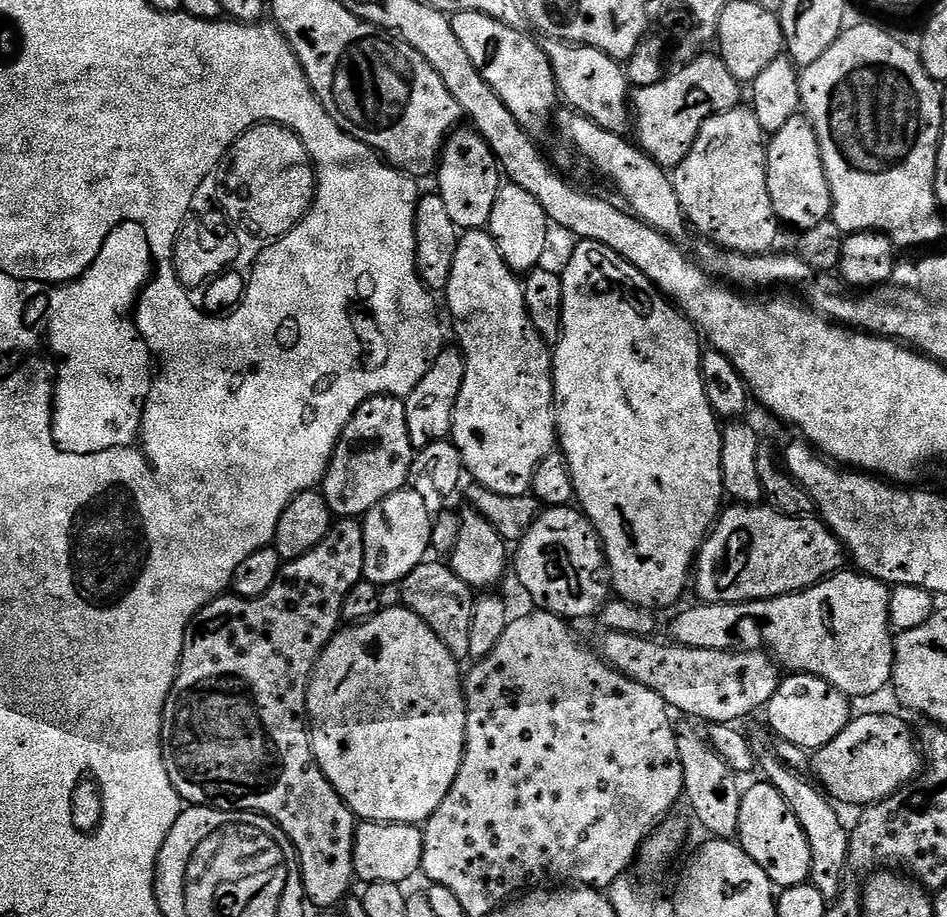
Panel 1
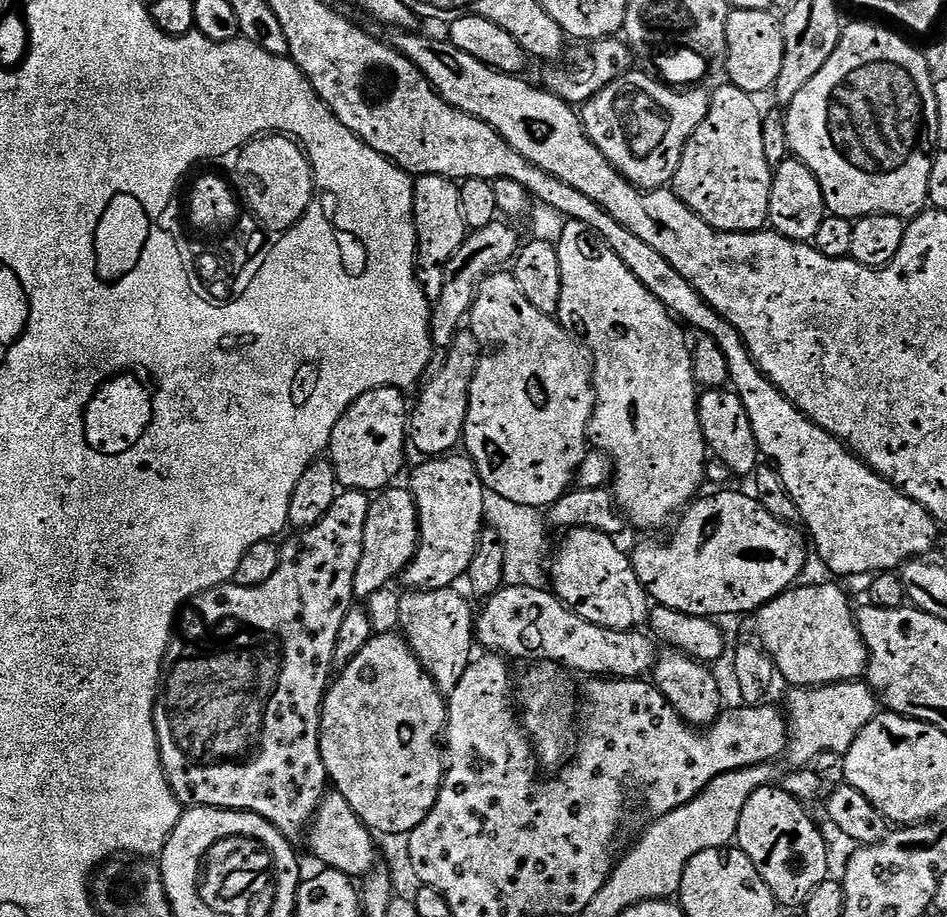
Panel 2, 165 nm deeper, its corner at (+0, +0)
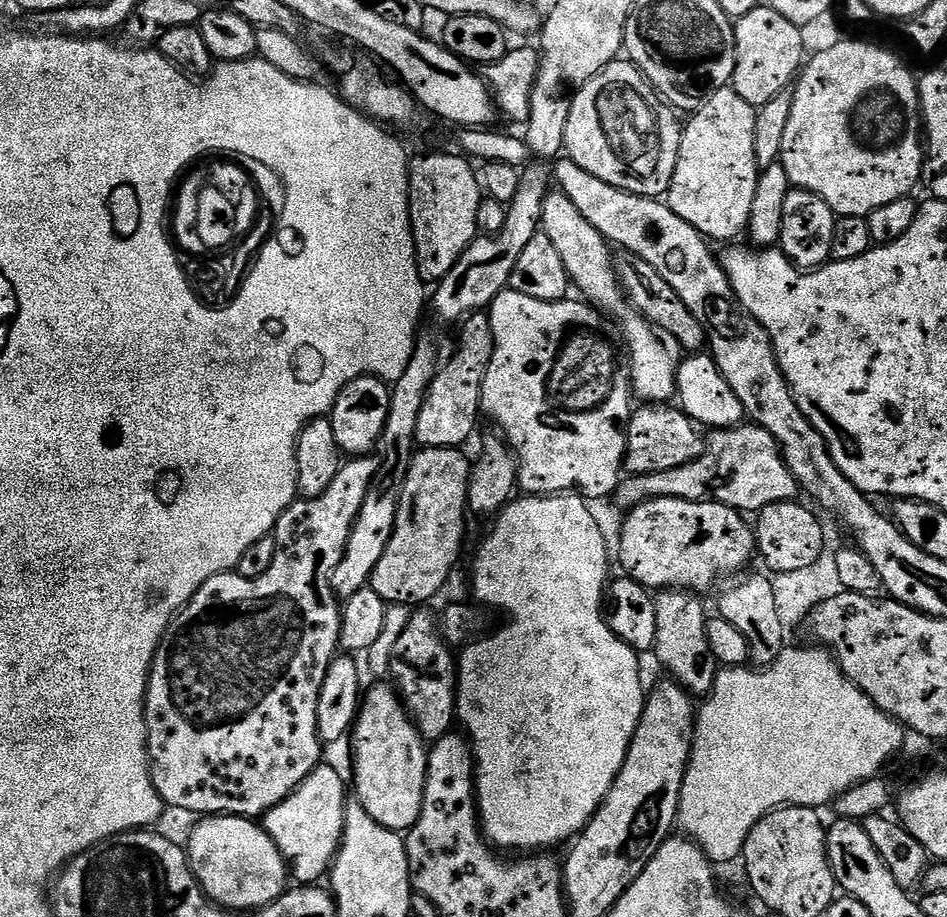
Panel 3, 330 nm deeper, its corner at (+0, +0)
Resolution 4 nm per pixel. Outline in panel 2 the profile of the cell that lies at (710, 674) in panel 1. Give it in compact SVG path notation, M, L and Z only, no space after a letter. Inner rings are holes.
M503 586L483 601L483 608L475 617L476 640L486 647L487 651L516 660L532 660L528 662L547 662L559 666L561 669L573 668L576 672L585 672L588 678L619 678L634 680L644 678L656 666L658 655L657 645L651 635L643 636L640 630L606 629L584 621L567 607L552 590L541 586Z

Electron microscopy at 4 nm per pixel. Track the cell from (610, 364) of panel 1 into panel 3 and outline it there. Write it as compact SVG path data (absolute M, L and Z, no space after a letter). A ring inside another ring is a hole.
M559 190L550 191L542 202L540 228L542 233L554 242L554 247L558 250L562 264L568 272L568 279L575 290L577 288L581 292L579 295L605 317L613 321L620 320L618 332L630 357L633 393L639 399L641 396L641 401L644 402L671 401L676 396L677 365L674 360L672 364L672 356L668 353L667 346L660 341L661 333L653 328L649 320L645 320L639 312L630 307L624 289L620 287L620 280L616 276L614 252L611 252L613 249L609 241L605 240L598 230L594 230L594 226L590 226L586 218L582 218L582 213L574 207L574 202L570 202L570 198L566 198L566 194Z

